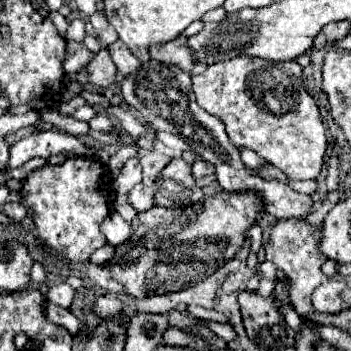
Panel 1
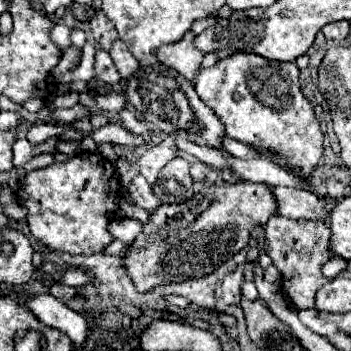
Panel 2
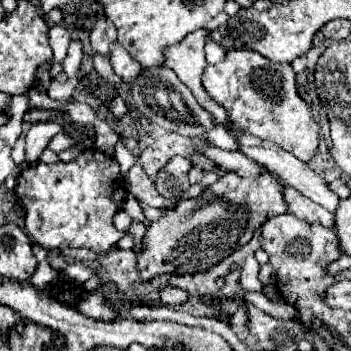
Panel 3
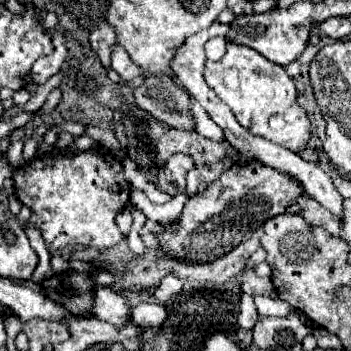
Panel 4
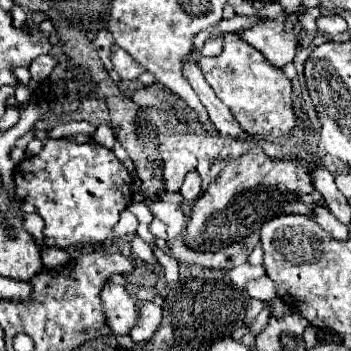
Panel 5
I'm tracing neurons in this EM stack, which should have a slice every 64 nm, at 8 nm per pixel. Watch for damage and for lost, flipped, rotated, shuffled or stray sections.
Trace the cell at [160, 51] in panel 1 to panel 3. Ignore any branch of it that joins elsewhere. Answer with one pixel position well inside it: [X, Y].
[188, 60]

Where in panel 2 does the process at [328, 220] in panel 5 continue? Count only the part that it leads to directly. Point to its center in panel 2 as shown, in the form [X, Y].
[290, 204]

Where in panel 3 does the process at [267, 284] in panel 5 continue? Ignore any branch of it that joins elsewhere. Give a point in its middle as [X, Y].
[250, 280]

